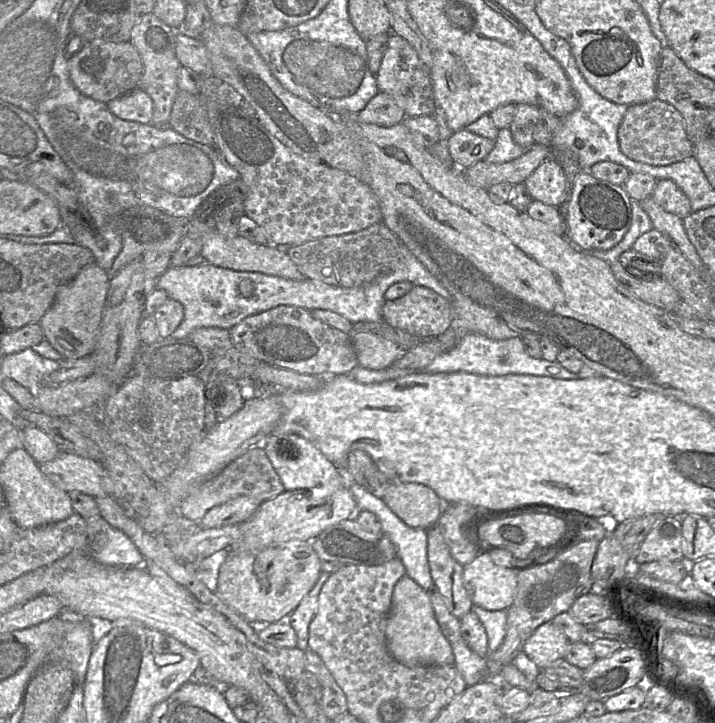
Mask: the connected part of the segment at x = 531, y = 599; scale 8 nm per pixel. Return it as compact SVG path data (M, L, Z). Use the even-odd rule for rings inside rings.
M573 539L568 545L556 551L546 563L536 563L518 571L514 601L506 610L505 638L499 648L486 656L488 677L499 680L502 667L511 664L515 656L523 652L524 643L540 625L551 621L560 613L567 612L579 597L591 592L592 565L598 546L597 540Z

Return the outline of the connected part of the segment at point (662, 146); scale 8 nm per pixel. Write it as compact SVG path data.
M657 98L650 102L629 106L618 128L621 152L631 160L653 166L665 166L693 155L682 115L671 104Z

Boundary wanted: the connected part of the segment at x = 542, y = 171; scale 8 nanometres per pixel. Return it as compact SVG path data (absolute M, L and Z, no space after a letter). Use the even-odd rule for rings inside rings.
M552 157L541 163L523 182L534 200L560 207L567 199L567 178L561 165Z

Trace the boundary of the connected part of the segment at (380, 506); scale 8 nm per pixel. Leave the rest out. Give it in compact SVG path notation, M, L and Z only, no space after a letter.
M350 483L350 491L361 511L370 511L380 520L382 532L386 534L396 546L397 557L406 569L406 576L414 580L425 591L433 585L430 567L427 559L428 537L427 530L415 529L405 524L381 499L370 493L364 486L357 483Z

